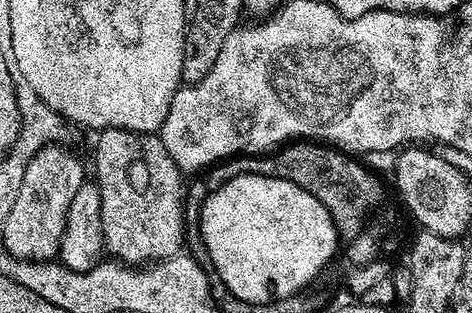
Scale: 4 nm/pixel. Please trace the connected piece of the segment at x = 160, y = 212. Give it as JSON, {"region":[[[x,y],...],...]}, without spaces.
{"region":[[[107,127],[101,132],[98,144],[94,147],[94,171],[98,174],[96,184],[100,193],[100,217],[103,225],[103,241],[107,252],[110,251],[115,260],[121,261],[127,265],[149,265],[164,259],[170,259],[172,256],[179,254],[184,247],[184,179],[183,172],[178,170],[178,166],[172,161],[168,149],[163,145],[161,138],[154,133],[143,133],[141,131],[125,131],[115,127]]]}

